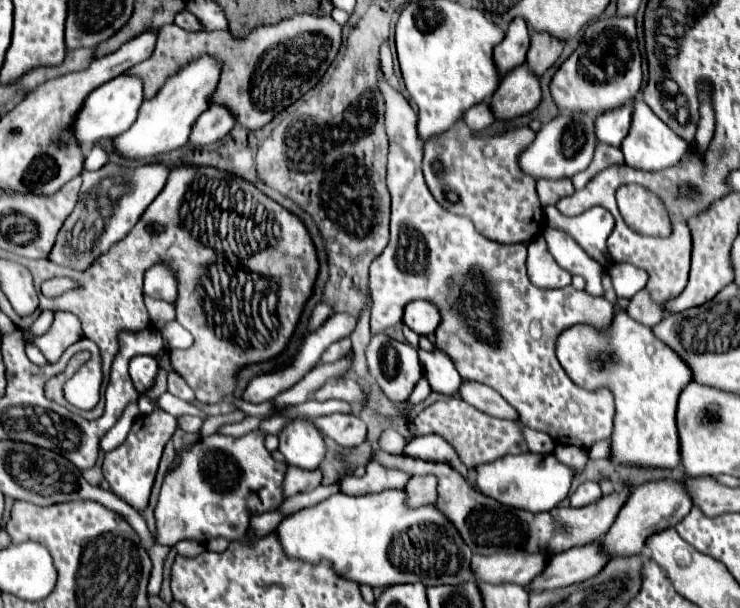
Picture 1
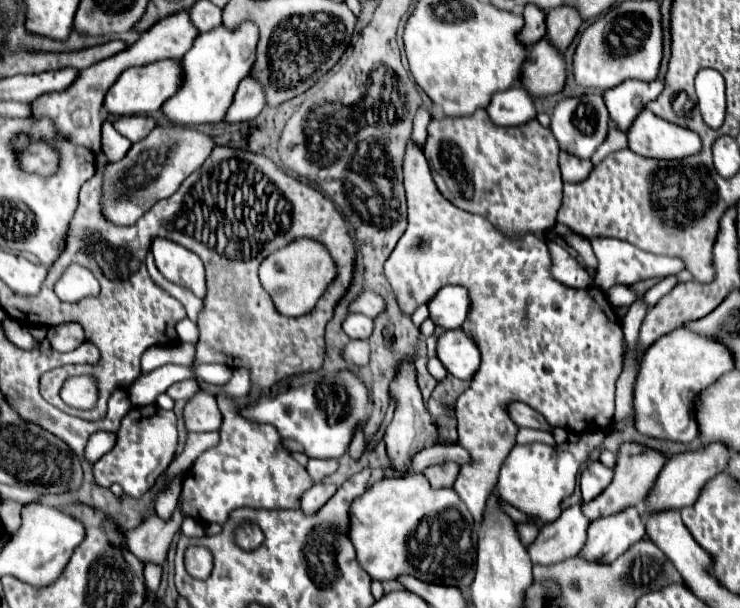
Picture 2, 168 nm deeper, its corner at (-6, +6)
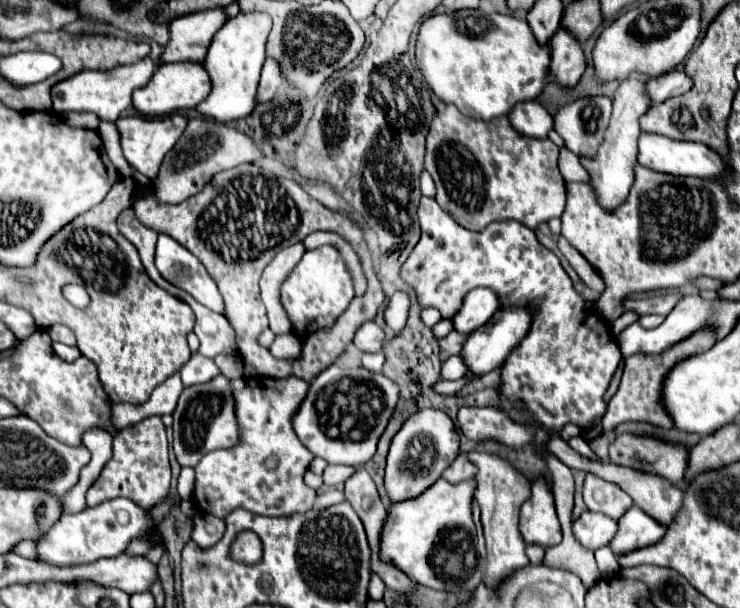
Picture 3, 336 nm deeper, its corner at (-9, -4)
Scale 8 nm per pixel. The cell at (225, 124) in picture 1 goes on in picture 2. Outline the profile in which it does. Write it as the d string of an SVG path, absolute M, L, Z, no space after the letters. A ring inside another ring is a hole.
M244 78L234 94L234 100L224 116L226 124L238 124L238 122L248 122L254 120L262 108L264 108L264 92L262 86L252 78Z

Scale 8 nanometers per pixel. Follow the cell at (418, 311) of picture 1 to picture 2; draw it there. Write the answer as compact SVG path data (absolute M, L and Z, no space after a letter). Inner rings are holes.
M444 286L430 298L428 312L436 326L442 326L444 330L454 330L462 326L468 312L468 304L470 302L464 288Z

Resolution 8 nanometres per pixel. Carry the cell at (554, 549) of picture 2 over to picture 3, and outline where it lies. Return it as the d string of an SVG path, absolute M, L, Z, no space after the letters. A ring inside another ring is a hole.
M587 510L573 522L573 532L585 548L597 550L599 546L607 546L617 534L617 520Z

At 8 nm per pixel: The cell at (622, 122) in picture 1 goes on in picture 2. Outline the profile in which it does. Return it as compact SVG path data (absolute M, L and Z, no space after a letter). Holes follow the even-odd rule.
M626 80L618 84L618 88L610 88L604 92L604 104L618 130L626 132L634 122L634 118L640 114L640 110L648 102L658 98L660 92L662 92L662 80L652 82Z

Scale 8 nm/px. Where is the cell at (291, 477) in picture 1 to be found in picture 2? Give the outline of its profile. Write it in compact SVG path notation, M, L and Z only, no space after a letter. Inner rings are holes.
M310 458L308 466L306 466L312 482L322 482L330 474L334 474L336 468L338 468L336 460L316 460L316 458Z

